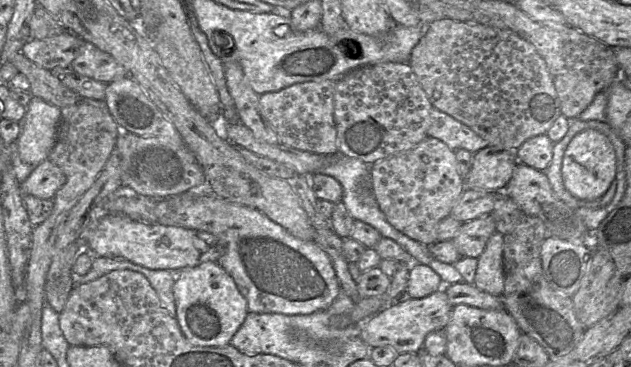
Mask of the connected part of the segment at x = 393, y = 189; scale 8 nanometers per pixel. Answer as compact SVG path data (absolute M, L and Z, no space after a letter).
M427 136L413 148L401 152L399 154L387 157L385 159L379 160L370 166L371 166L371 187L370 187L371 193L373 194L379 209L384 214L388 223L391 226L393 226L396 230L408 236L412 240L417 241L428 247L434 243L439 243L435 241L436 227L441 220L450 216L453 206L456 204L462 192L465 190L464 180L462 179L458 170L457 161L455 158L455 152L451 150L444 142L440 141L439 139Z

